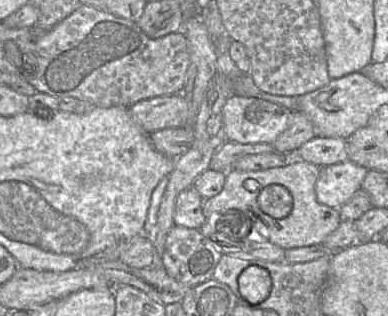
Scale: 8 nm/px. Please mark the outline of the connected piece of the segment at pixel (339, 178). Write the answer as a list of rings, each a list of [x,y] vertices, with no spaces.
[[[350,160],[321,167],[315,183],[317,201],[338,209],[361,188],[367,172],[367,168]]]

